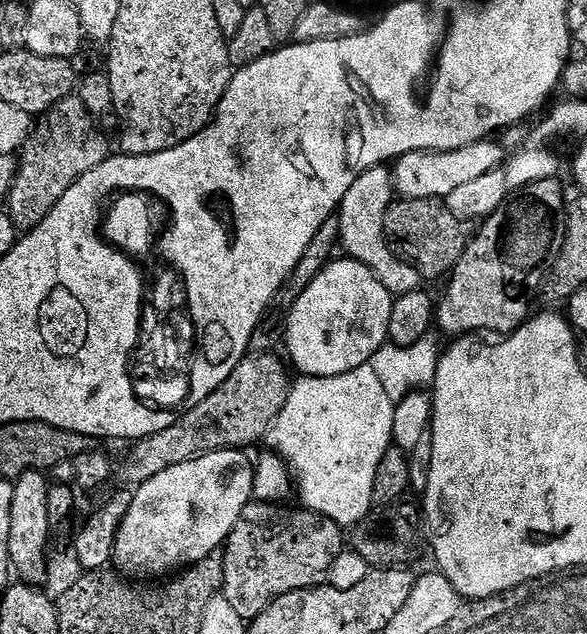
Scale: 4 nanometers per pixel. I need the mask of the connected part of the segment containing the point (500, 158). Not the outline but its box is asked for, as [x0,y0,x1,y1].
[391,141,506,200]

